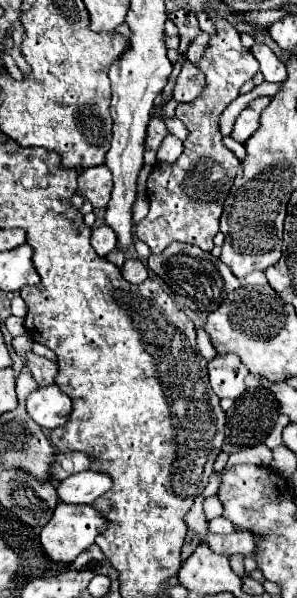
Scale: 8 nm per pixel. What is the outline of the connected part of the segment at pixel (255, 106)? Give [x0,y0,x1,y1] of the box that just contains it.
[231,96,269,144]

